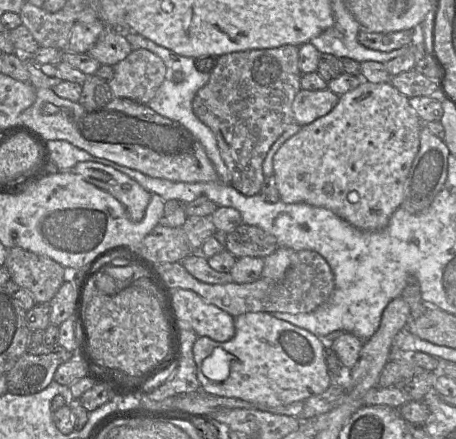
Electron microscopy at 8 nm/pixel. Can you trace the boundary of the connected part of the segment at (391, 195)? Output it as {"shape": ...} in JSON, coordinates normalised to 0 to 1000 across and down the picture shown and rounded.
{"shape":[[[803,185],[792,189],[779,203],[743,219],[741,235],[721,257],[678,282],[660,287],[658,296],[629,317],[607,342],[599,358],[599,399],[614,444],[614,458],[629,465],[669,462],[719,476],[754,503],[796,526],[816,528],[842,522],[851,513],[860,487],[877,472],[884,458],[888,412],[919,342],[925,285],[928,276],[897,237],[897,223],[879,214],[855,187],[814,189]]]}

